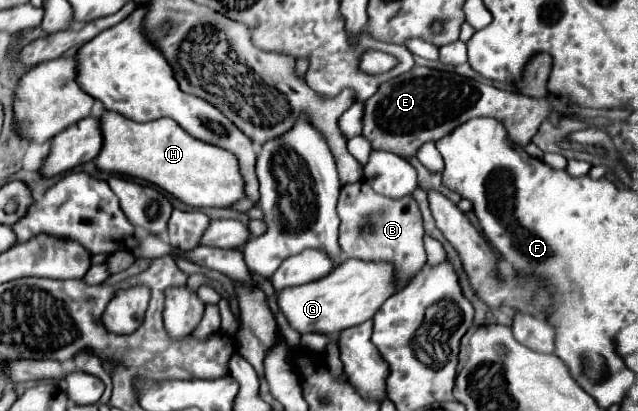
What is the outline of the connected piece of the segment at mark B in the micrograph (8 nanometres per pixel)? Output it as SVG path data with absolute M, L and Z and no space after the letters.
M357 180L355 184L341 188L337 214L341 218L339 246L345 258L393 262L397 268L399 286L409 284L415 272L427 262L423 248L423 216L413 196L405 196L403 200L389 200L387 196L379 196L367 184L367 180Z

